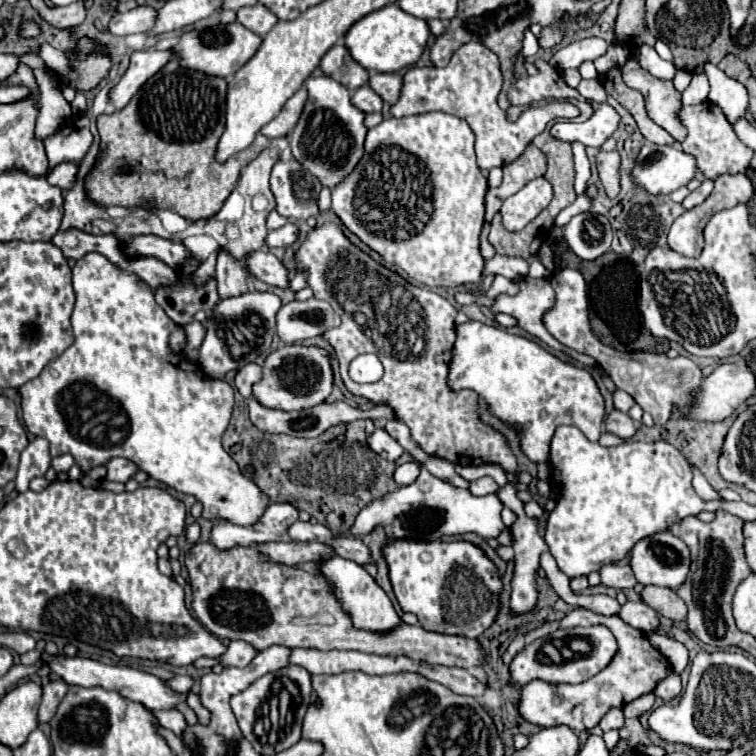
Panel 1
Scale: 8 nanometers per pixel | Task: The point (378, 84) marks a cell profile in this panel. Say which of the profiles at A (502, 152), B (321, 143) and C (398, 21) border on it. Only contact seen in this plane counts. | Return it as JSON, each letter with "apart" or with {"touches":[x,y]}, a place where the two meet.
{"A":{"touches":[401,90]},"B":"apart","C":{"touches":[385,72]}}

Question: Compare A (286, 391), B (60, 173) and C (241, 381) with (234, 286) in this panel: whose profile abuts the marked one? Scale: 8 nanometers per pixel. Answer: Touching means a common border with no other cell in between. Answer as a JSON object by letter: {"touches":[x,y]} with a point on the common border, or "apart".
{"A":"apart","B":"apart","C":"apart"}

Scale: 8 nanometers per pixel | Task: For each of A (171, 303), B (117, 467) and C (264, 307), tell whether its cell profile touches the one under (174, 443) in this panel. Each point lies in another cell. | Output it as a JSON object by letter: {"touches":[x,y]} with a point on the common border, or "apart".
{"A":{"touches":[163,309]},"B":{"touches":[123,457]},"C":{"touches":[205,373]}}

